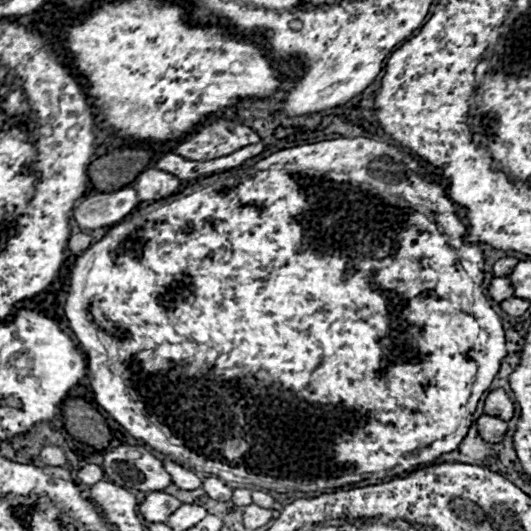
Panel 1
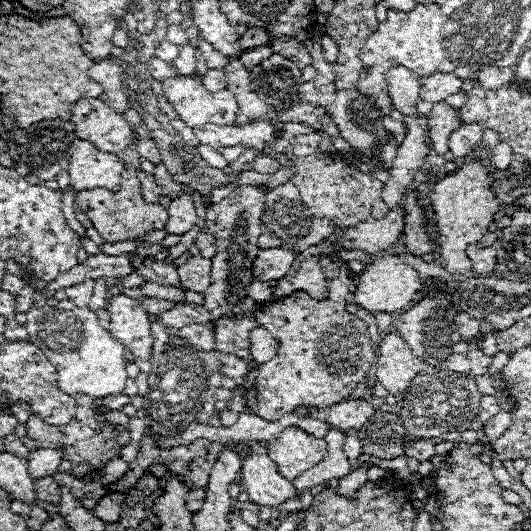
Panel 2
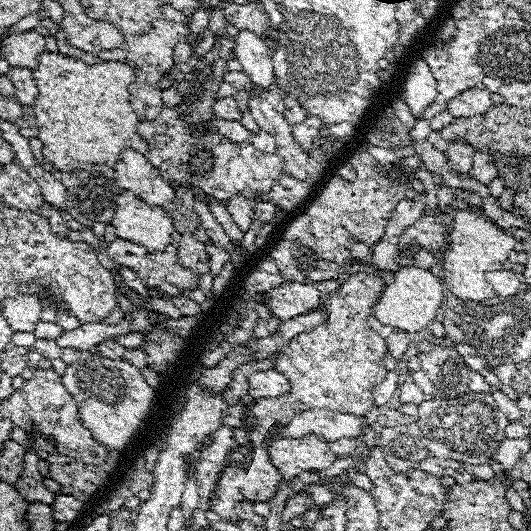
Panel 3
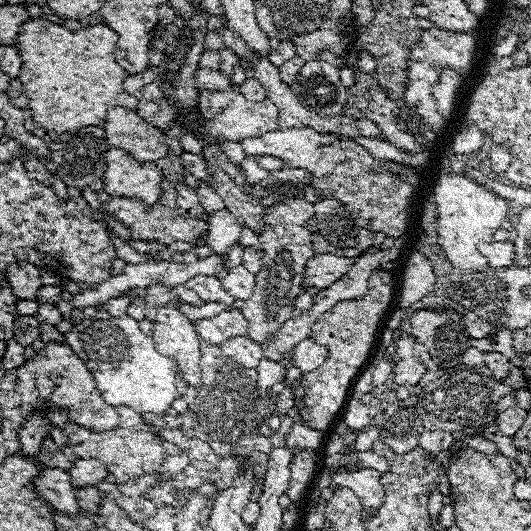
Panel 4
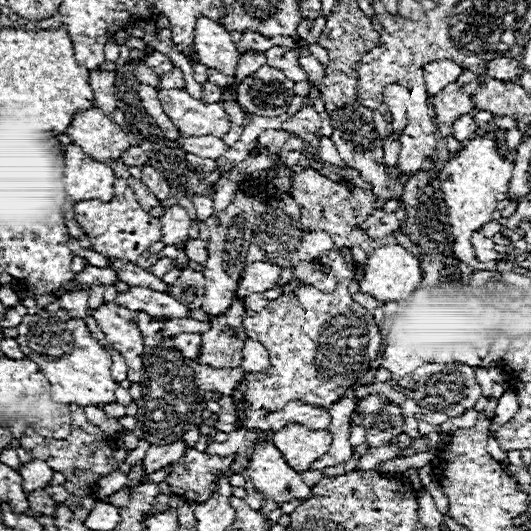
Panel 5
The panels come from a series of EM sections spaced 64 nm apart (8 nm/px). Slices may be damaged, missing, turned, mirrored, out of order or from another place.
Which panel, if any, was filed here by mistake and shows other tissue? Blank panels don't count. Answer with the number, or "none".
1

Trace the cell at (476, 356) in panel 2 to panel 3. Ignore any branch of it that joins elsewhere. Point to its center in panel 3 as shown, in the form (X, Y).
(509, 408)

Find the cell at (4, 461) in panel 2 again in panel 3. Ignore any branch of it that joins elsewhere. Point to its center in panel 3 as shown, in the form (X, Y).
(39, 517)

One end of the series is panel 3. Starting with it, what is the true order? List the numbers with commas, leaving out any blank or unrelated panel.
3, 4, 2, 5

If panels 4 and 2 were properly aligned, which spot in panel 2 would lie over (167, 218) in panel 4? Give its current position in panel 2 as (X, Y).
(129, 209)

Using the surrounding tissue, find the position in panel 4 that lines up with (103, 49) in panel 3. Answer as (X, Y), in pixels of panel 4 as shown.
(87, 13)

